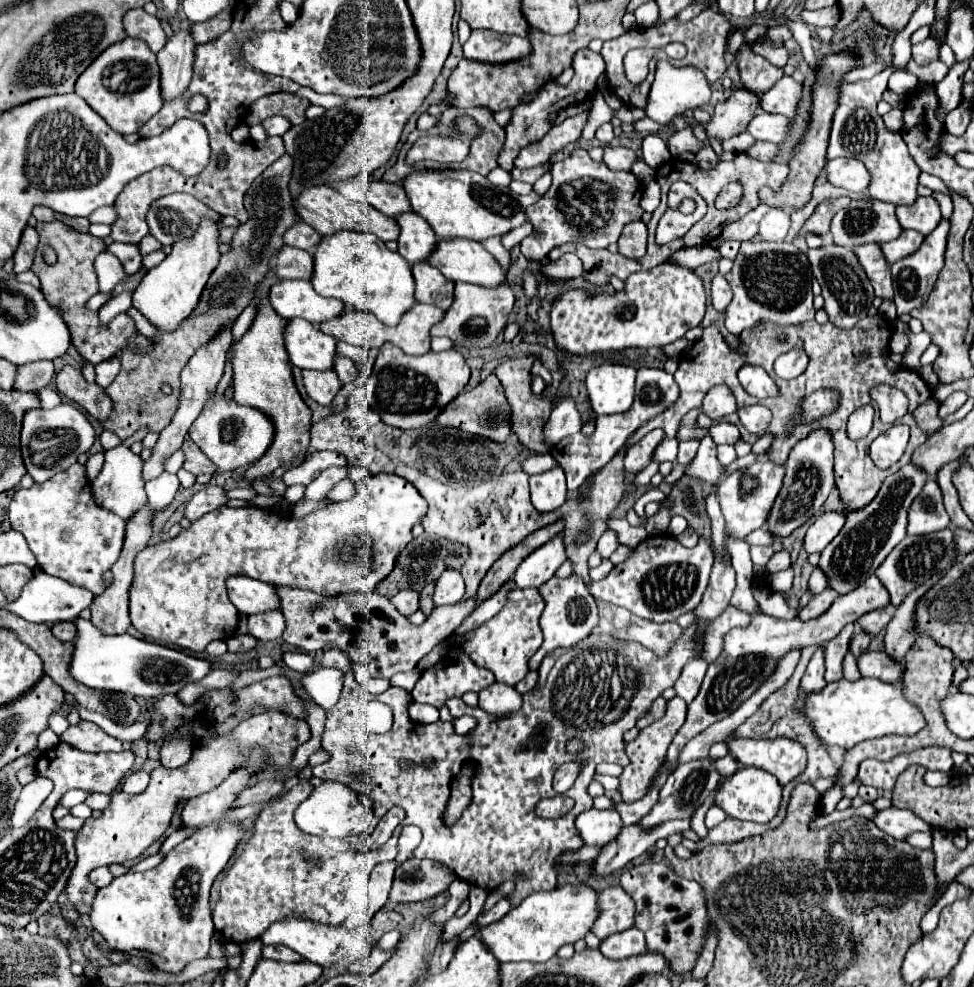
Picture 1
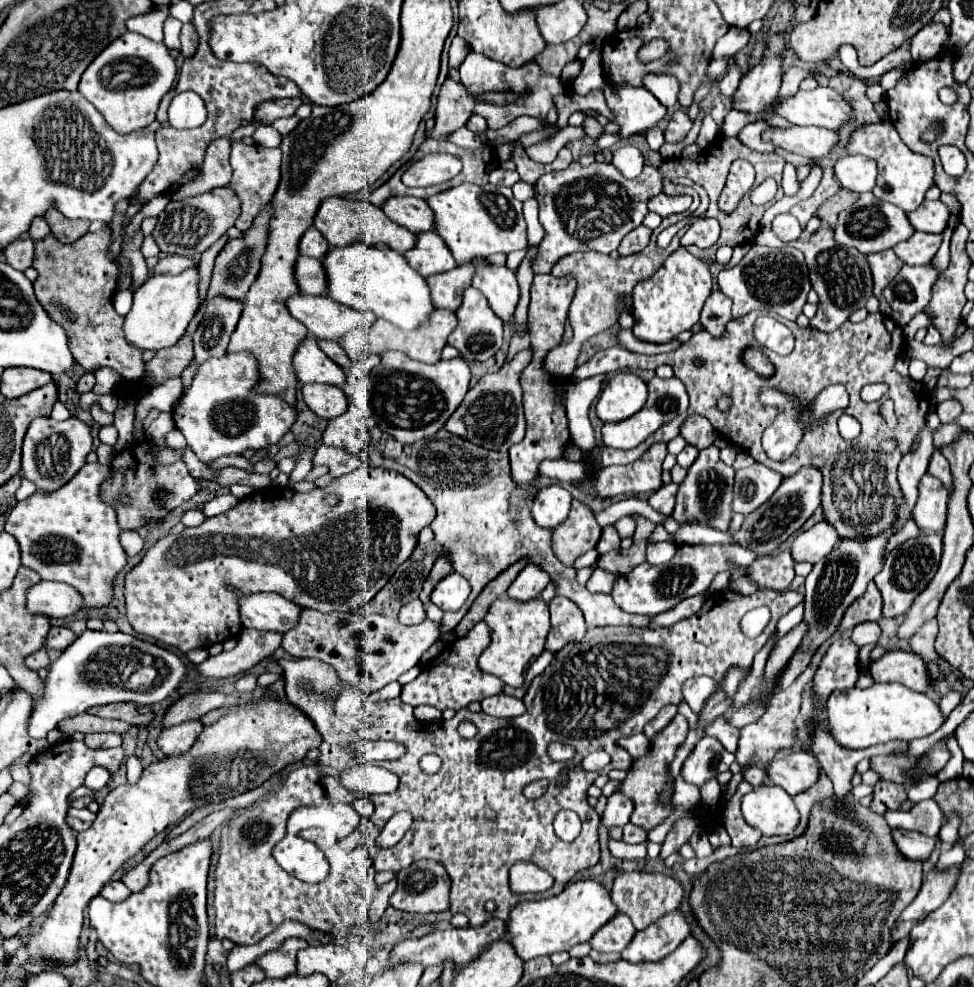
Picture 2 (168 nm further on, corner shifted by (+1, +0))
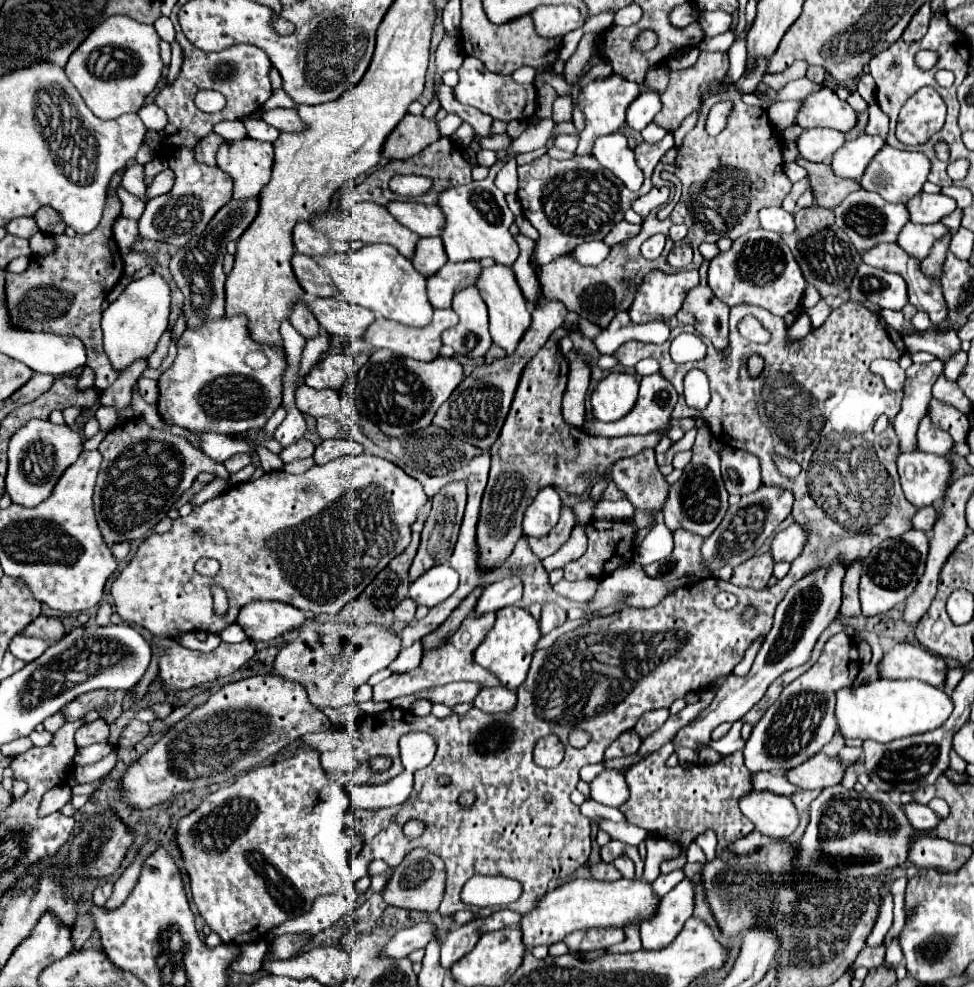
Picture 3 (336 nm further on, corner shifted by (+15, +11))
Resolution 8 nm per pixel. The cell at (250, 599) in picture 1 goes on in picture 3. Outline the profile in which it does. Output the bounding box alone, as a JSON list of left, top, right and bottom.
[236,601,308,641]

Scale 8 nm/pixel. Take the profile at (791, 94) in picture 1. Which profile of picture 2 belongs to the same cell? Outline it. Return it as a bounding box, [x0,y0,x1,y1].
[776,86,852,130]

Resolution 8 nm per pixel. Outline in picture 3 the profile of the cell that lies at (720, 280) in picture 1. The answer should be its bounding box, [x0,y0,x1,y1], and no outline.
[678,285,728,349]

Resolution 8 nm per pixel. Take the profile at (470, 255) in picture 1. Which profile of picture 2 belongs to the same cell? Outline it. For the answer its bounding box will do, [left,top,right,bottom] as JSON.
[472,260,528,334]

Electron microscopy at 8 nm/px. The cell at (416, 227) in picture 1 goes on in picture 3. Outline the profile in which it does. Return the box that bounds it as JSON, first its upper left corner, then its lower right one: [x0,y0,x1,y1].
[410,237,446,277]

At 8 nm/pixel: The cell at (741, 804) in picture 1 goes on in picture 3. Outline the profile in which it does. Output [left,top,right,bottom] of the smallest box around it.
[740,791,798,839]

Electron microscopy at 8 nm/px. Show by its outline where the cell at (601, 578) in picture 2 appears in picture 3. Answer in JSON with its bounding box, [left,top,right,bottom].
[554,577,602,601]

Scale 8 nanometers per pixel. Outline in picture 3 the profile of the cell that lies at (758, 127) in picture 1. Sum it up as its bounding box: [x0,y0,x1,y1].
[796,129,844,163]

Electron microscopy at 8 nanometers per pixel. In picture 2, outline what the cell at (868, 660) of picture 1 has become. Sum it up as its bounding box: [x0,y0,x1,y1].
[870,650,932,692]

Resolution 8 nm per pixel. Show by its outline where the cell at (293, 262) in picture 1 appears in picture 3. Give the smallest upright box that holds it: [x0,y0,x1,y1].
[292,253,336,297]

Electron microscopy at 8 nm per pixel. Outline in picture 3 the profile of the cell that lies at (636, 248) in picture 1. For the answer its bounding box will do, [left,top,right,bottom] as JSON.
[604,221,640,247]

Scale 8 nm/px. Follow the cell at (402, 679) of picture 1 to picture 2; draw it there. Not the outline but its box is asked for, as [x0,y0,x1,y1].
[368,682,400,702]

